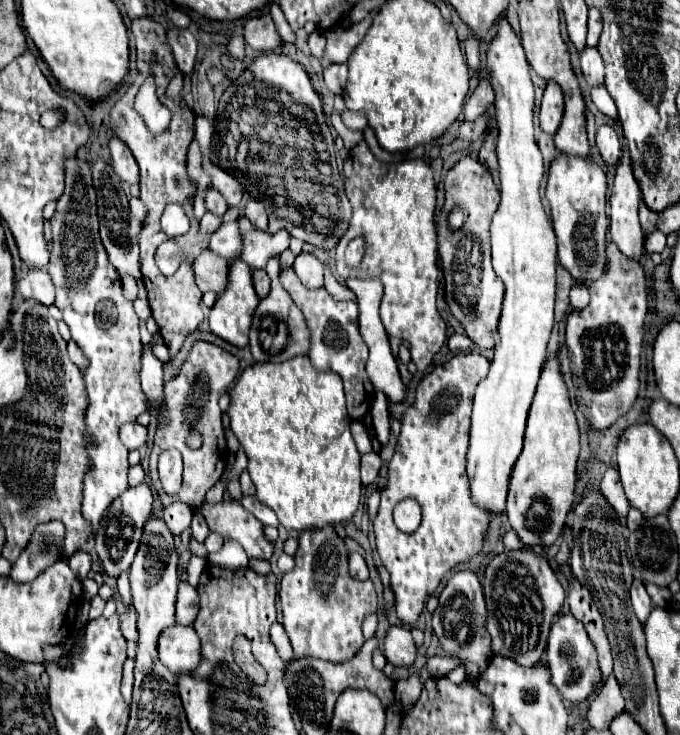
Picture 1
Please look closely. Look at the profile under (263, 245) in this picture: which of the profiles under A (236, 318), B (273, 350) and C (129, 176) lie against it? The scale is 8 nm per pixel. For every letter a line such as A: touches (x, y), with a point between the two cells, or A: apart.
A: touches (245, 262)
B: touches (268, 259)
C: apart

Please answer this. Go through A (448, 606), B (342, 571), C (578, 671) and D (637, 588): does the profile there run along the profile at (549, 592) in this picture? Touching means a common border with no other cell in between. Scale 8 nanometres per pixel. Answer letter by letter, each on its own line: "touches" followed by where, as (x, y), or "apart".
A: touches (486, 619)
B: apart
C: touches (548, 636)
D: apart

